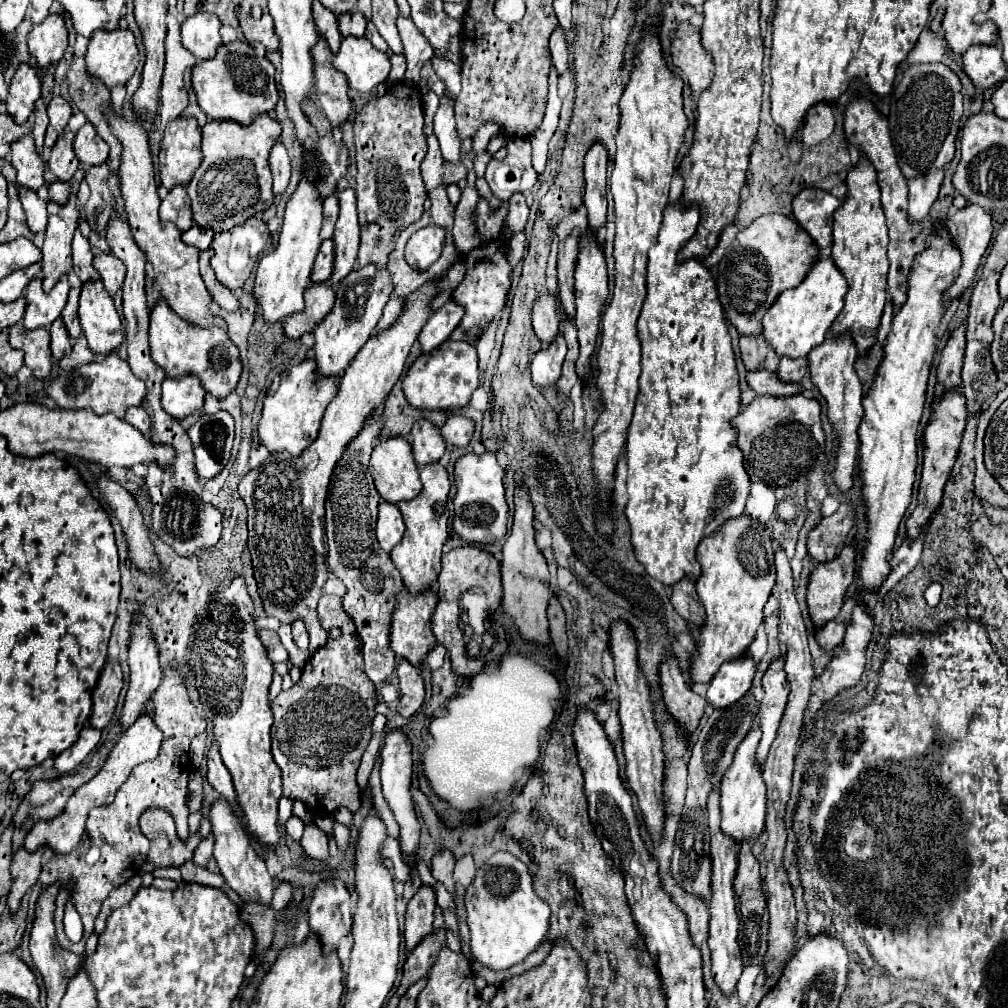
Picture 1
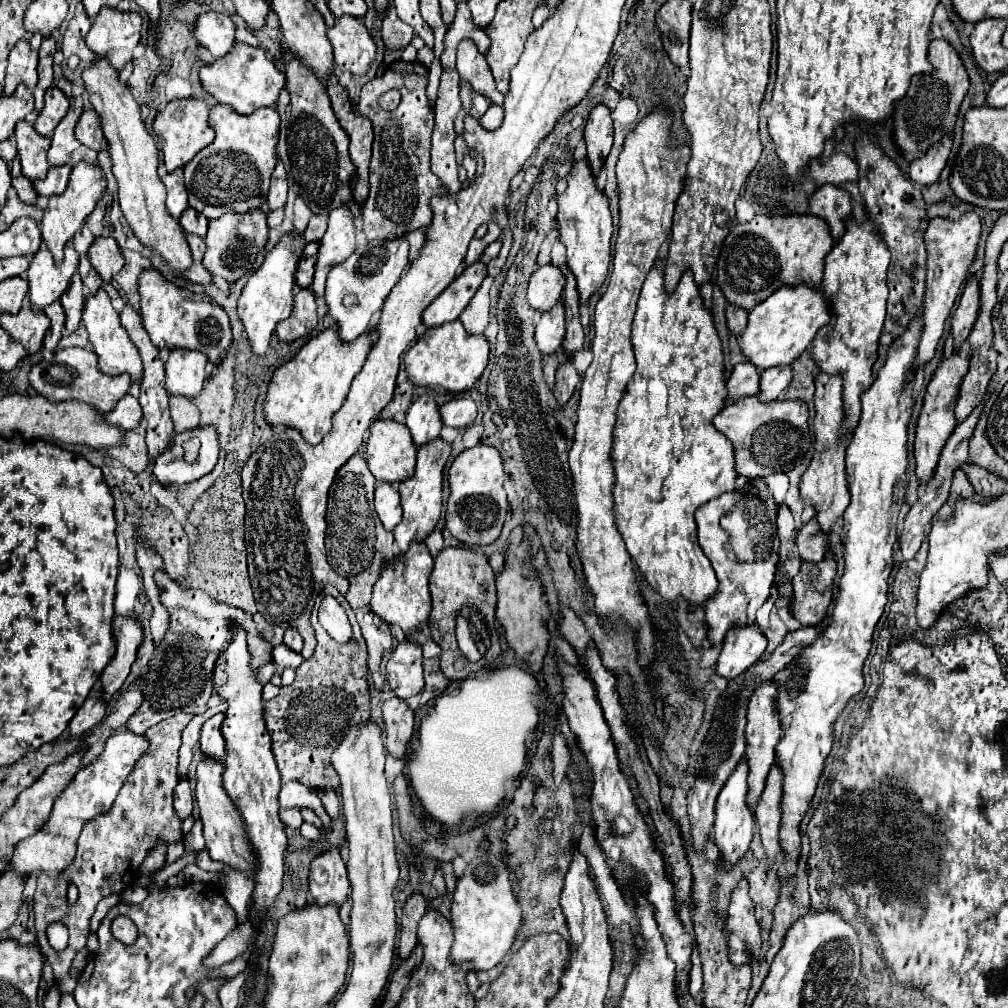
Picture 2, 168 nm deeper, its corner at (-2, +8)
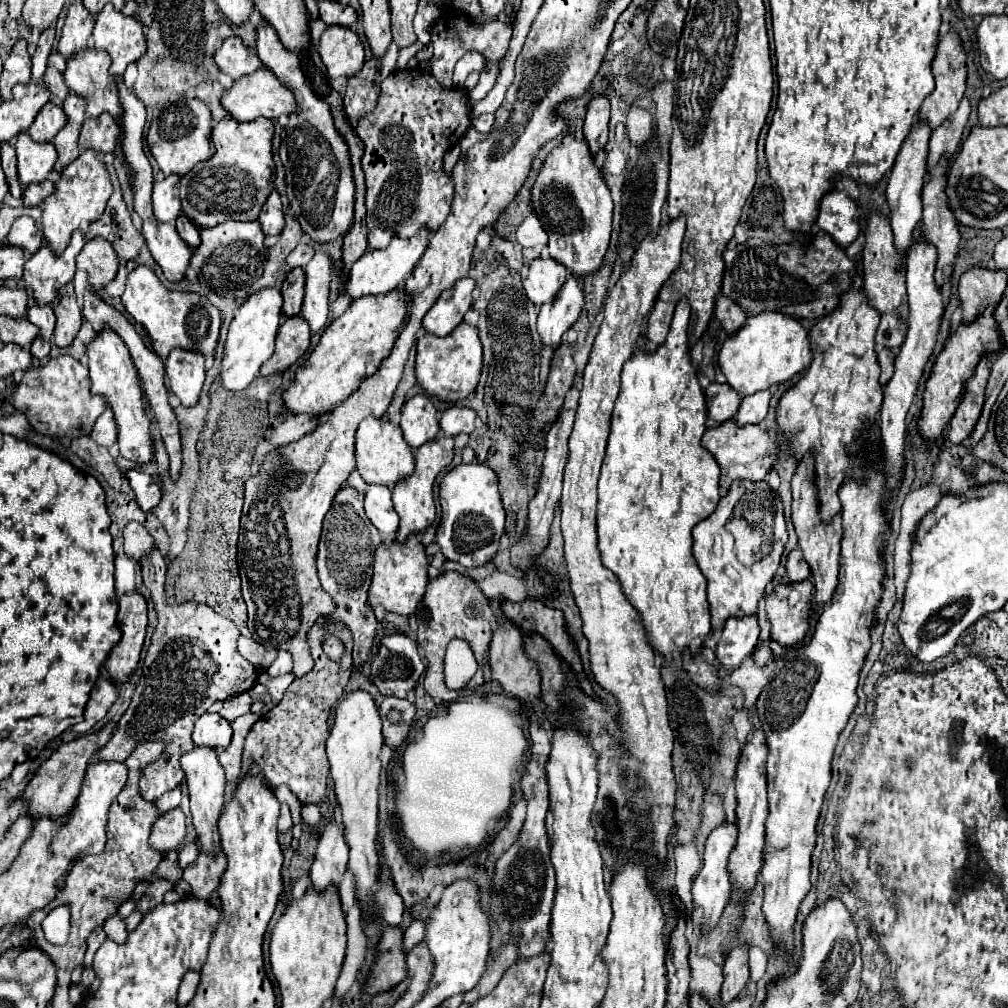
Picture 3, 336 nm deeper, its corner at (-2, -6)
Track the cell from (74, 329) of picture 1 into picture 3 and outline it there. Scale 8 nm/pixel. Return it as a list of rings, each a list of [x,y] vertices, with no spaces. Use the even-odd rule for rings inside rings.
[[[72,284],[62,286],[52,308],[54,308],[56,320],[58,320],[56,330],[54,330],[54,344],[56,346],[70,346],[82,326],[82,310],[76,302],[76,294],[74,294]]]

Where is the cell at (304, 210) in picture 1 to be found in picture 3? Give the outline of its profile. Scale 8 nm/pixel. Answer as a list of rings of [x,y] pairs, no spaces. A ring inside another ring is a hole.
[[[264,288],[254,292],[238,310],[230,324],[224,354],[222,354],[222,384],[228,390],[246,388],[260,372],[260,366],[272,356],[278,326],[282,320],[282,290]]]

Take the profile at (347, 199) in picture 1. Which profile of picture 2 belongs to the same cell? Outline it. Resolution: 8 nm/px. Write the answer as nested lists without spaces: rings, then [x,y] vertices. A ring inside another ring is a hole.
[[[346,206],[336,208],[330,212],[328,218],[328,230],[318,242],[318,258],[316,258],[316,272],[310,290],[316,298],[324,296],[326,288],[326,276],[332,266],[340,264],[354,252],[354,222],[352,214]]]

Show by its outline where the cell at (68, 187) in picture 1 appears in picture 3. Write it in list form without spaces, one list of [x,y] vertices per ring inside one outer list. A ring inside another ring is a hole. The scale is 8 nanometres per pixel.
[[[44,180],[40,184],[30,184],[24,190],[24,206],[38,206],[42,200],[46,200],[50,194],[54,192],[54,182],[52,180]]]

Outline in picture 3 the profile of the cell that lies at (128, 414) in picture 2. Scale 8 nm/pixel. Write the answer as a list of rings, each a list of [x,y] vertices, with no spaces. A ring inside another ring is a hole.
[[[110,408],[96,420],[90,438],[104,448],[110,448],[118,442],[118,426],[114,426],[114,412]]]

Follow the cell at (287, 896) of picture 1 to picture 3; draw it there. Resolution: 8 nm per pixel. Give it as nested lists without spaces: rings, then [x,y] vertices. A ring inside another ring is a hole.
[[[191,970],[184,976],[184,980],[180,984],[180,990],[178,990],[178,1004],[180,1006],[186,1006],[192,1000],[192,996],[196,994],[200,980],[200,972],[198,971]]]

